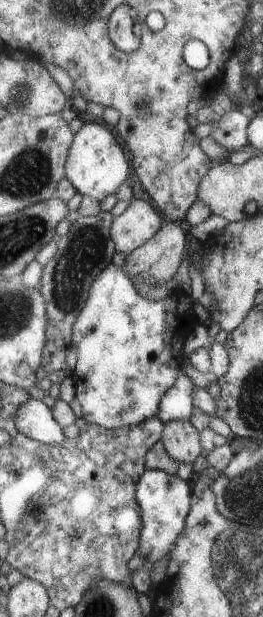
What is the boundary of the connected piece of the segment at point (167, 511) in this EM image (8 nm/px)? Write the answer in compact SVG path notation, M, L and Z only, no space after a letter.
M145 469L141 481L138 483L137 499L142 511L142 532L138 554L145 554L146 568L133 571L133 581L136 590L144 595L155 586L150 578L150 570L154 563L167 559L172 560L174 546L186 530L186 522L193 509L193 486L191 480L182 480L176 474L168 474L164 470Z

